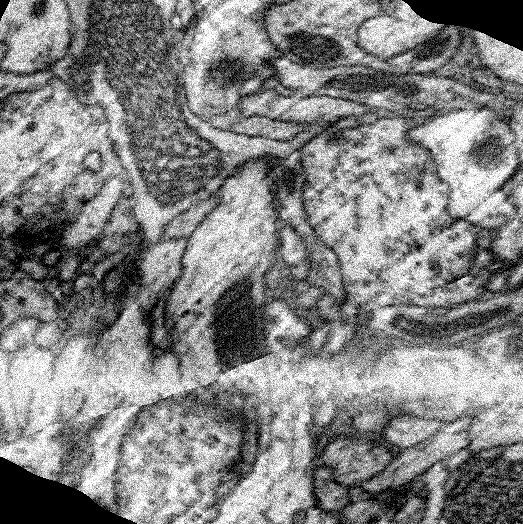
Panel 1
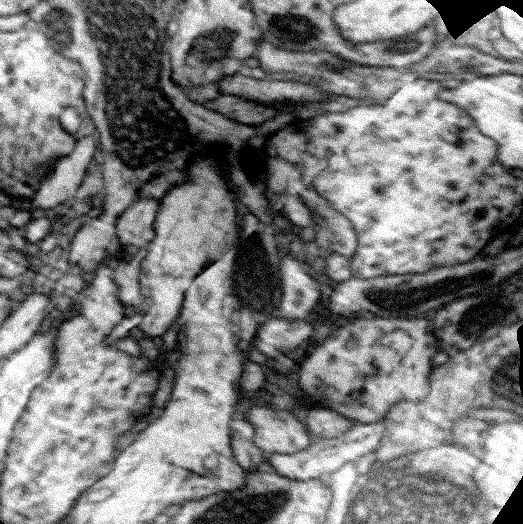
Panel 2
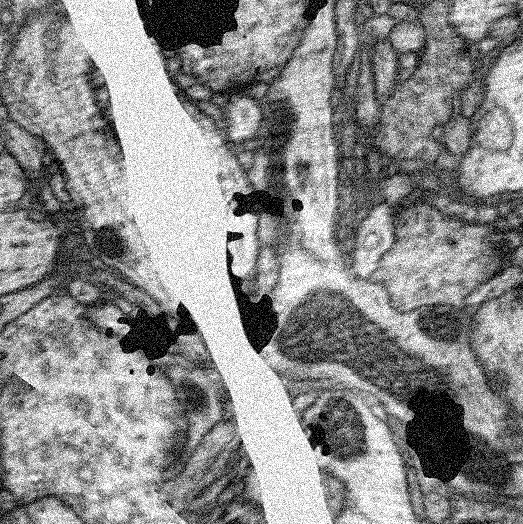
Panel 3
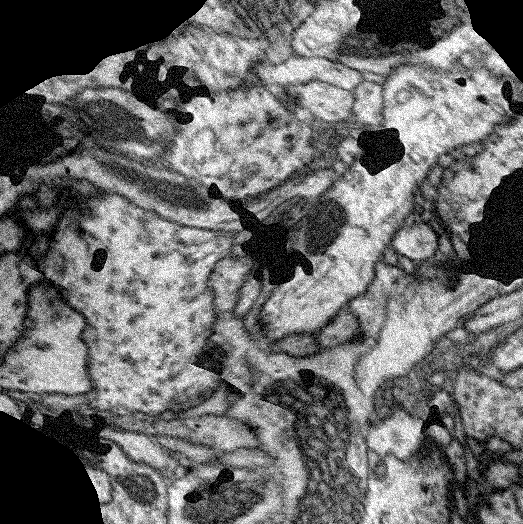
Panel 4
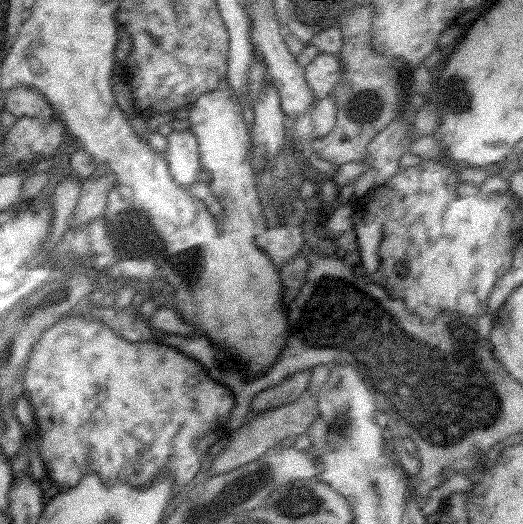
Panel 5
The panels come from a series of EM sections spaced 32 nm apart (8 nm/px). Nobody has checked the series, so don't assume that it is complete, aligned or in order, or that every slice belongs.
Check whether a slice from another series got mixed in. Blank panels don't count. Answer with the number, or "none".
none

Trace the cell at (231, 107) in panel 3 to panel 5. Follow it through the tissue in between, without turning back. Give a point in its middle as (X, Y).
(182, 155)

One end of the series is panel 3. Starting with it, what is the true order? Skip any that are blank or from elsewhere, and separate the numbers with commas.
3, 4, 2, 1, 5

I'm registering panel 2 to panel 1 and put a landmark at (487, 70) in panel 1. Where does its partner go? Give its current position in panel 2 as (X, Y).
(507, 43)

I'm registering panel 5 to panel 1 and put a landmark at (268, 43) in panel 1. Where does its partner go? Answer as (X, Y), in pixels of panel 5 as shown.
(329, 482)

